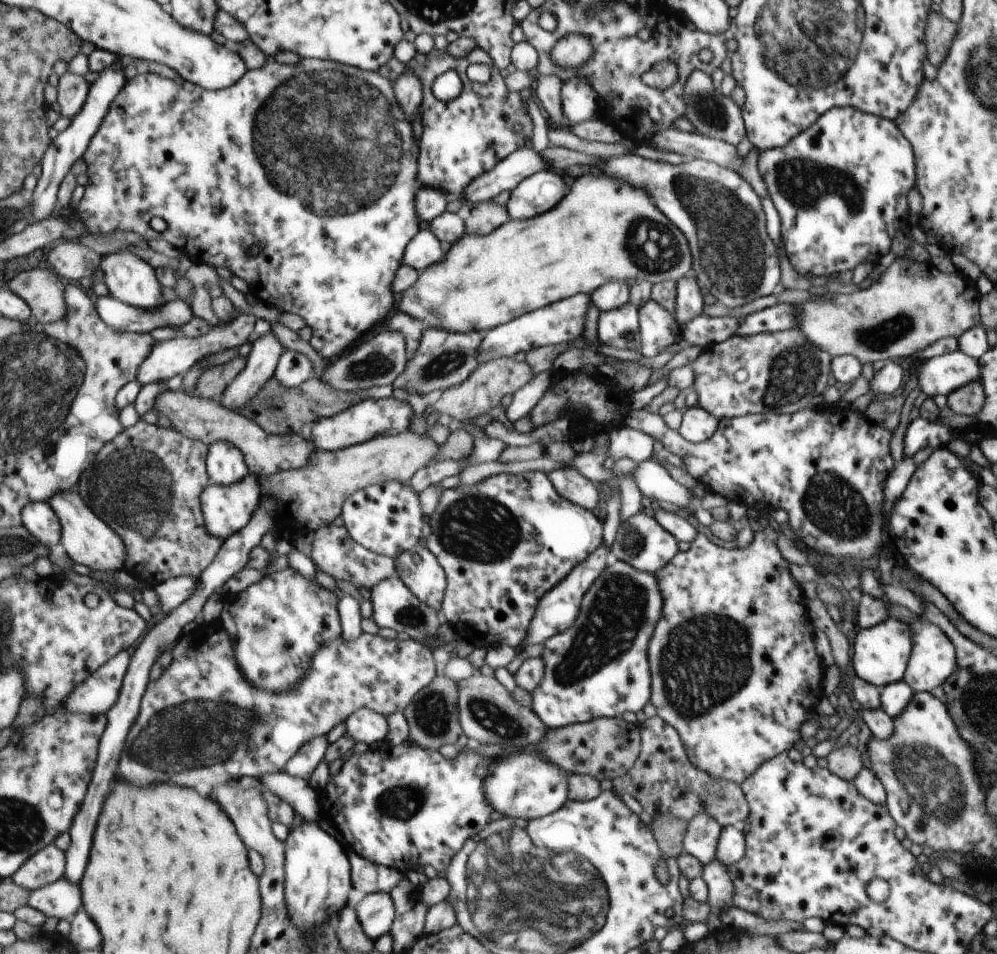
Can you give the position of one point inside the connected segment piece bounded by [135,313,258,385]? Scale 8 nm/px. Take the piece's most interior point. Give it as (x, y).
(176, 356)

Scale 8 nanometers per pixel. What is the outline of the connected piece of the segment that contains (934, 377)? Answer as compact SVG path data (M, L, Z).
M957 349L919 362L917 370L912 372L911 386L917 385L929 398L937 394L947 396L955 389L979 382L980 363Z

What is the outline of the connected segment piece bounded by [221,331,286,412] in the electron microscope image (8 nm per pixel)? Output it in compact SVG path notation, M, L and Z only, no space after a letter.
M273 332L260 336L251 343L245 370L226 388L222 395L222 405L232 411L242 409L274 376L285 346L275 338Z

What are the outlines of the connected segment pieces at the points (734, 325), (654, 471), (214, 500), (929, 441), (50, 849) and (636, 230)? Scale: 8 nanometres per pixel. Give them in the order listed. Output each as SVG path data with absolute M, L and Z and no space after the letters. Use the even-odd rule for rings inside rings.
M729 314L713 318L699 315L681 327L680 338L689 344L706 348L733 336L744 318L745 316L732 317Z
M651 458L637 463L632 472L633 480L639 492L652 500L665 500L684 510L690 503L690 490L673 481L664 465L660 465Z
M249 472L243 481L239 481L235 485L223 486L210 484L204 490L201 500L206 527L214 537L227 540L249 524L249 521L255 516L263 497L259 479L258 476Z
M914 413L904 430L903 455L911 457L925 444L933 450L943 448L950 436L951 428L939 423L925 423Z
M53 843L29 858L11 878L32 891L57 882L65 876L66 866L66 852Z
M589 170L585 176L579 176L577 180L572 182L571 190L569 190L569 198L565 198L565 202L559 202L557 210L555 208L539 214L537 218L516 221L509 219L495 230L492 230L486 235L467 235L463 234L459 241L456 241L448 250L445 256L438 263L428 266L425 270L418 271L418 277L407 290L404 290L399 295L398 311L408 314L417 320L423 321L427 327L442 328L451 331L452 333L466 333L471 330L487 331L487 328L493 328L497 324L509 322L525 312L531 312L535 308L541 308L545 304L553 304L560 301L561 298L575 296L577 293L591 294L595 289L599 288L609 281L623 281L626 284L634 283L635 281L645 281L651 284L660 283L663 281L674 281L691 271L691 251L688 247L688 241L684 234L662 213L658 208L653 206L653 202L649 198L649 193L642 188L633 188L627 182L619 182L617 178L605 173Z

